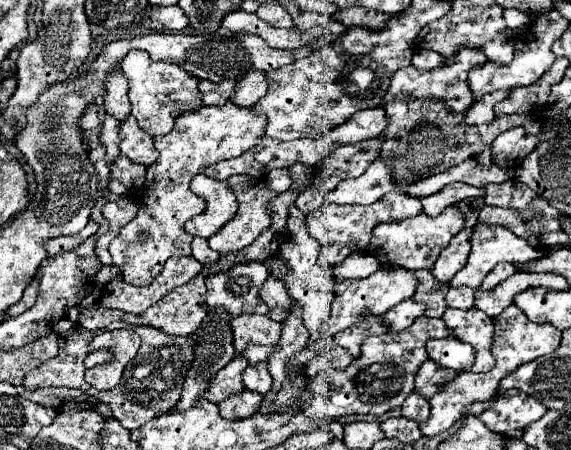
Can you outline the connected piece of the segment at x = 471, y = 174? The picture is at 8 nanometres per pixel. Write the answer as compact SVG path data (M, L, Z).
M486 147L480 155L462 161L454 169L448 169L436 177L428 177L428 181L420 181L420 185L412 185L412 189L408 189L408 195L428 197L454 181L462 181L462 183L468 183L474 187L484 187L488 183L510 181L512 177L514 177L512 169L500 169L498 165L492 163L490 149Z

